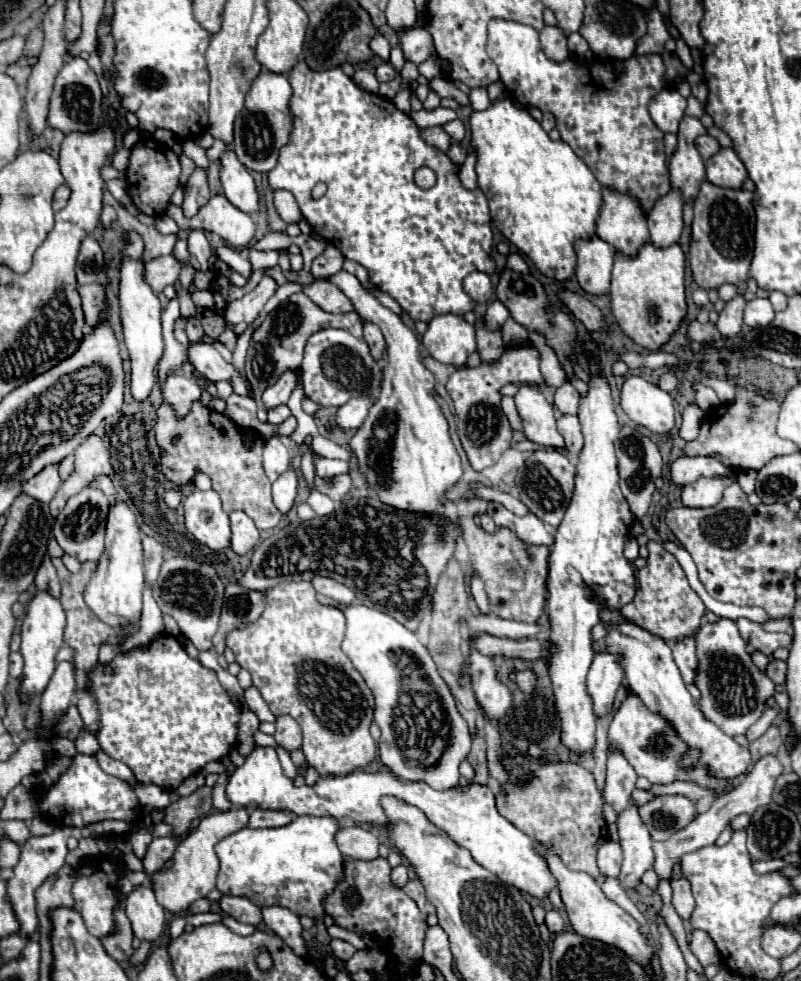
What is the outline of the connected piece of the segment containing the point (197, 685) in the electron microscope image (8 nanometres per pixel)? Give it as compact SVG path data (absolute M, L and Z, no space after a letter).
M162 633L152 645L132 651L128 655L118 653L110 663L110 671L96 667L90 683L92 695L100 703L100 729L96 739L100 749L112 759L126 763L138 783L152 783L162 789L176 789L186 777L204 769L210 761L220 761L236 745L240 709L230 701L222 689L216 673L204 667L198 659L190 657L176 637Z

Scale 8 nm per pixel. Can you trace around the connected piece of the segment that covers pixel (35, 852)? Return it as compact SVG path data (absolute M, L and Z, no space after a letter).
M56 827L54 833L50 835L42 835L42 837L30 837L24 845L22 845L22 853L20 853L20 861L18 865L12 869L14 875L6 881L8 885L8 897L14 909L14 915L20 923L20 935L24 935L26 939L34 935L34 931L38 929L38 917L36 917L36 889L40 887L40 883L44 883L44 879L48 875L52 875L52 871L58 871L64 865L64 859L68 855L68 847L66 841L74 835L74 831L90 831L90 827Z

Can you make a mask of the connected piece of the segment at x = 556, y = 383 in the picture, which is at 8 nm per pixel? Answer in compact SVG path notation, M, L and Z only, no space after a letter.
M532 333L528 337L532 341L532 345L540 351L542 355L542 363L540 363L540 369L542 369L542 375L546 379L546 385L550 387L560 387L566 383L566 371L556 355L556 351L546 343L546 337L544 335L538 335L538 333Z

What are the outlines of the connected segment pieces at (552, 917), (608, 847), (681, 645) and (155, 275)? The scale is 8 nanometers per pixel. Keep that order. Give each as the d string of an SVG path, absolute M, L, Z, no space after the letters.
M552 909L552 911L546 913L546 927L554 935L558 935L564 929L564 919L560 917L560 913L556 909Z
M606 841L598 849L598 867L606 877L618 877L622 865L622 849L616 841Z
M686 637L682 641L678 641L674 647L672 647L672 653L674 653L674 661L684 677L684 681L688 685L694 683L696 679L696 673L698 673L698 657L696 657L696 639L694 637Z
M174 255L156 257L146 263L146 279L148 279L150 287L156 293L160 293L166 285L172 285L178 281L180 269L182 269L182 261L176 259Z

